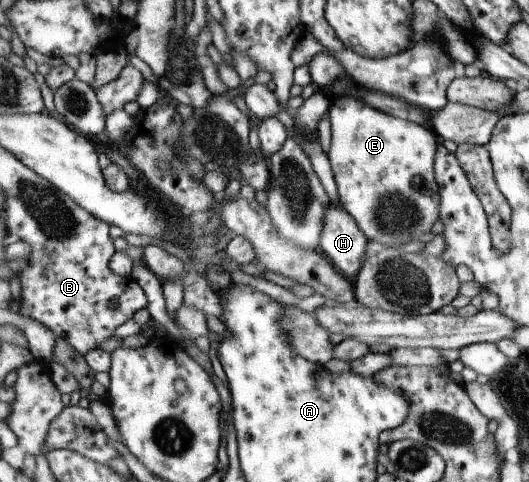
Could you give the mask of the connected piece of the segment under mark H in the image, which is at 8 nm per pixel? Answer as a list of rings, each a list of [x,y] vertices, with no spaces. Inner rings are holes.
[[[330,202],[323,217],[321,253],[351,281],[357,280],[367,263],[369,239],[357,219],[342,204]]]

